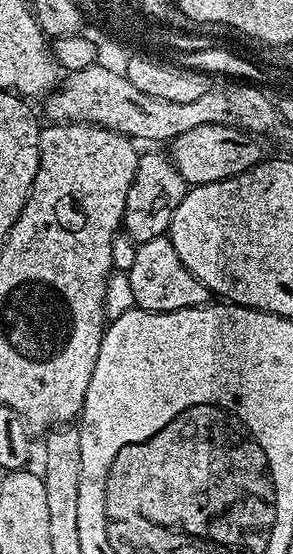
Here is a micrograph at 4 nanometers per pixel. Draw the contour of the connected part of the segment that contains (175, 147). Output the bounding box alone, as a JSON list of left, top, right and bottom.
[170,125,266,185]

